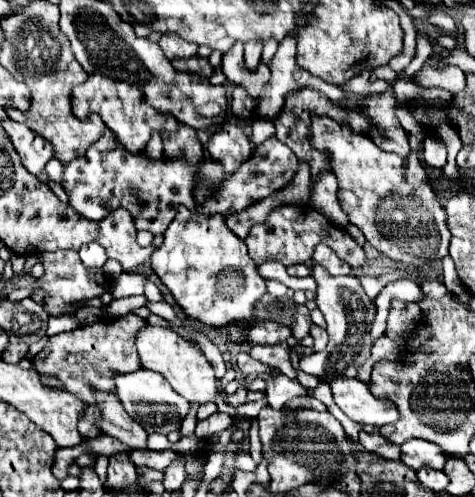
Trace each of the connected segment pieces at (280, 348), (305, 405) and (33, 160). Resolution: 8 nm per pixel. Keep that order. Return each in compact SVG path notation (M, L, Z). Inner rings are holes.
M278 343L278 345L252 345L248 355L264 365L276 365L276 369L280 369L284 375L288 375L294 382L299 383L297 379L297 371L290 365L288 361L288 345L286 343Z
M312 396L294 397L284 406L286 409L313 409L317 411L327 410L326 406Z
M6 119L2 123L2 127L6 129L8 137L12 139L20 159L22 159L22 165L32 173L32 175L38 175L40 171L44 171L44 165L54 159L54 147L44 141L40 135L32 133L26 125L22 123L16 123L12 119Z

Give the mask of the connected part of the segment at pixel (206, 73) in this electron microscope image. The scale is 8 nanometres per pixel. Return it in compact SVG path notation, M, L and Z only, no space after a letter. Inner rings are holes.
M197 55L186 59L186 61L172 61L172 66L176 71L182 71L182 73L196 73L198 77L206 77L210 79L212 73L214 73L214 68L208 62L207 58L201 58Z

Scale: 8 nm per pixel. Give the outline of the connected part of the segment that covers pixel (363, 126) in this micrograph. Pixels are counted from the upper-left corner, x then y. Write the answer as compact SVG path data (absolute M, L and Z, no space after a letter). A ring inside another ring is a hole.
M300 87L300 89L296 89L296 91L290 91L288 95L286 95L286 103L284 103L284 111L280 113L280 117L274 121L274 125L276 125L276 137L284 143L284 145L288 145L294 153L296 153L296 157L300 159L300 161L306 161L308 163L308 167L310 167L310 181L312 183L316 183L320 177L322 177L322 173L330 173L330 169L332 169L332 159L330 159L330 155L328 155L328 151L318 151L318 149L314 149L312 147L312 143L310 143L310 115L312 113L320 113L320 115L328 115L328 117L332 117L332 119L336 119L336 121L344 121L344 123L348 123L348 127L354 131L354 133L360 133L360 135L368 135L370 137L370 133L372 131L376 131L378 127L368 119L368 117L364 117L362 113L358 113L356 109L350 109L350 107L342 107L342 105L338 105L338 103L334 103L332 99L328 99L326 95L322 95L320 91L316 91L316 89L312 89L312 87Z

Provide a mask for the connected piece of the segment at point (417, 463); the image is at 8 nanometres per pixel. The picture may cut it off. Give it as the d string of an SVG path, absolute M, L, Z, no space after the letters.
M412 439L402 445L402 461L416 471L422 467L444 469L448 457L442 453L440 445L434 445L432 441L424 439Z

